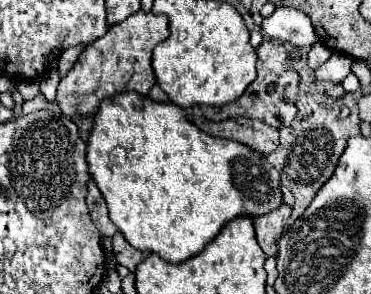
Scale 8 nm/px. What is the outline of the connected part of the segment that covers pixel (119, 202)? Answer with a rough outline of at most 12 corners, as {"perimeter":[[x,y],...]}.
{"perimeter":[[101,102],[109,218],[171,264],[283,204],[261,152],[175,104]]}

